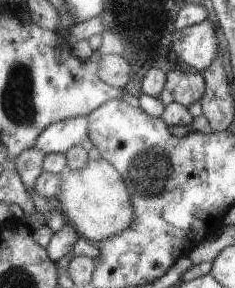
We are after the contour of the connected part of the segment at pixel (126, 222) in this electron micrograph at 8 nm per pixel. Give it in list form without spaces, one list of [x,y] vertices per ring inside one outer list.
[[[105,159],[87,161],[81,169],[71,169],[69,165],[59,173],[61,187],[57,193],[60,209],[65,223],[72,226],[82,241],[98,245],[110,236],[122,233],[133,222],[135,211],[132,207],[132,195],[121,178],[120,171]]]

